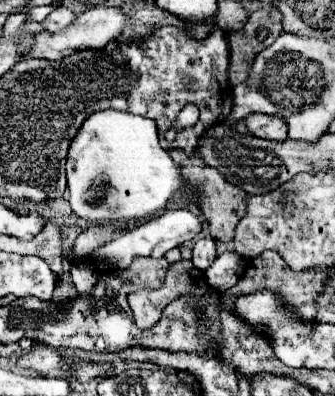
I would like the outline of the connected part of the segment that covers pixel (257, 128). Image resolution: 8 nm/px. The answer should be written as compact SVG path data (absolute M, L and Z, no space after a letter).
M250 114L246 118L248 132L266 138L266 140L286 140L286 122L280 116L270 116L270 114Z

